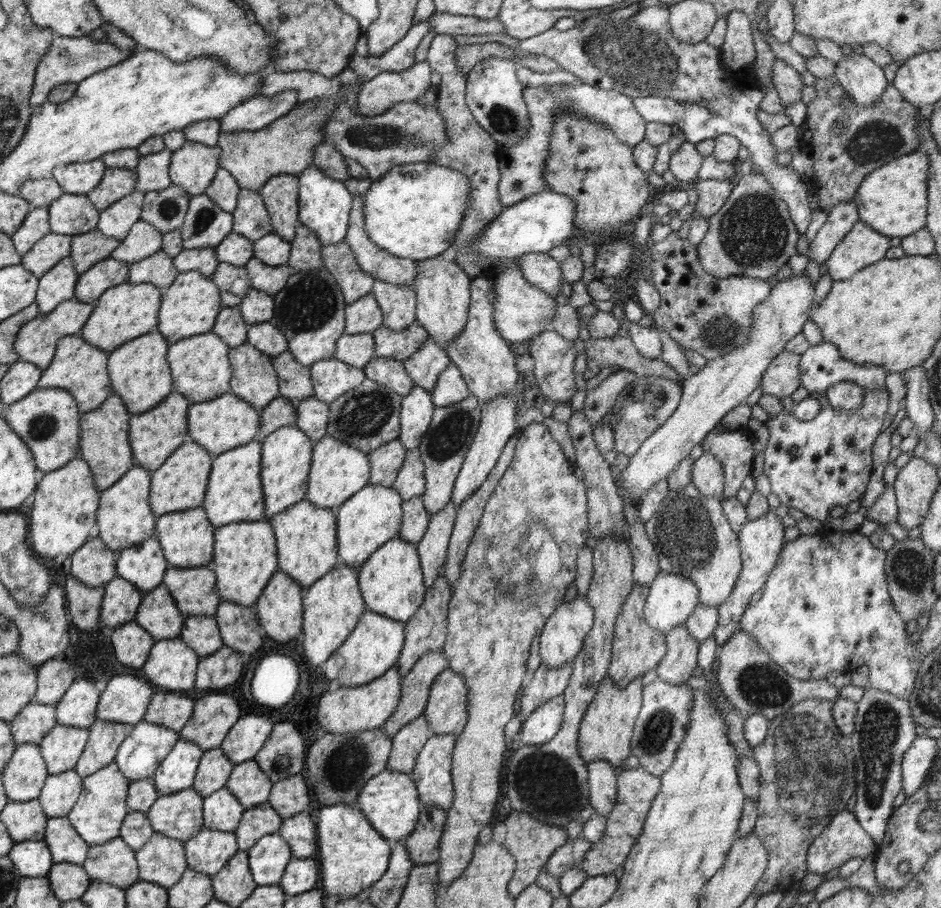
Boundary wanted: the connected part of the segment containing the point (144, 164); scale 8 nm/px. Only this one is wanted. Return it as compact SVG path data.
M164 148L158 153L141 157L134 169L137 174L135 190L146 193L168 188L171 185L169 164L172 154L172 151Z

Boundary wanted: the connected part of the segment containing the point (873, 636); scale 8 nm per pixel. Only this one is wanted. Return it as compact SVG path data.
M825 530L786 541L781 552L778 564L764 584L762 598L744 611L740 630L750 634L770 658L794 678L826 679L832 670L853 671L859 666L868 666L870 688L909 700L919 669L919 646L910 641L906 623L891 602L884 571L886 551L874 547L860 530Z

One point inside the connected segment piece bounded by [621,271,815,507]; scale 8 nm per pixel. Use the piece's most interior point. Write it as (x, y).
(722, 384)

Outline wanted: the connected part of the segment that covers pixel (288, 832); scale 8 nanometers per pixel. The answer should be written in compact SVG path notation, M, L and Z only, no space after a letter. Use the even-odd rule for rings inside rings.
M298 813L283 819L278 833L288 843L294 857L304 859L317 856L317 826L310 816Z

